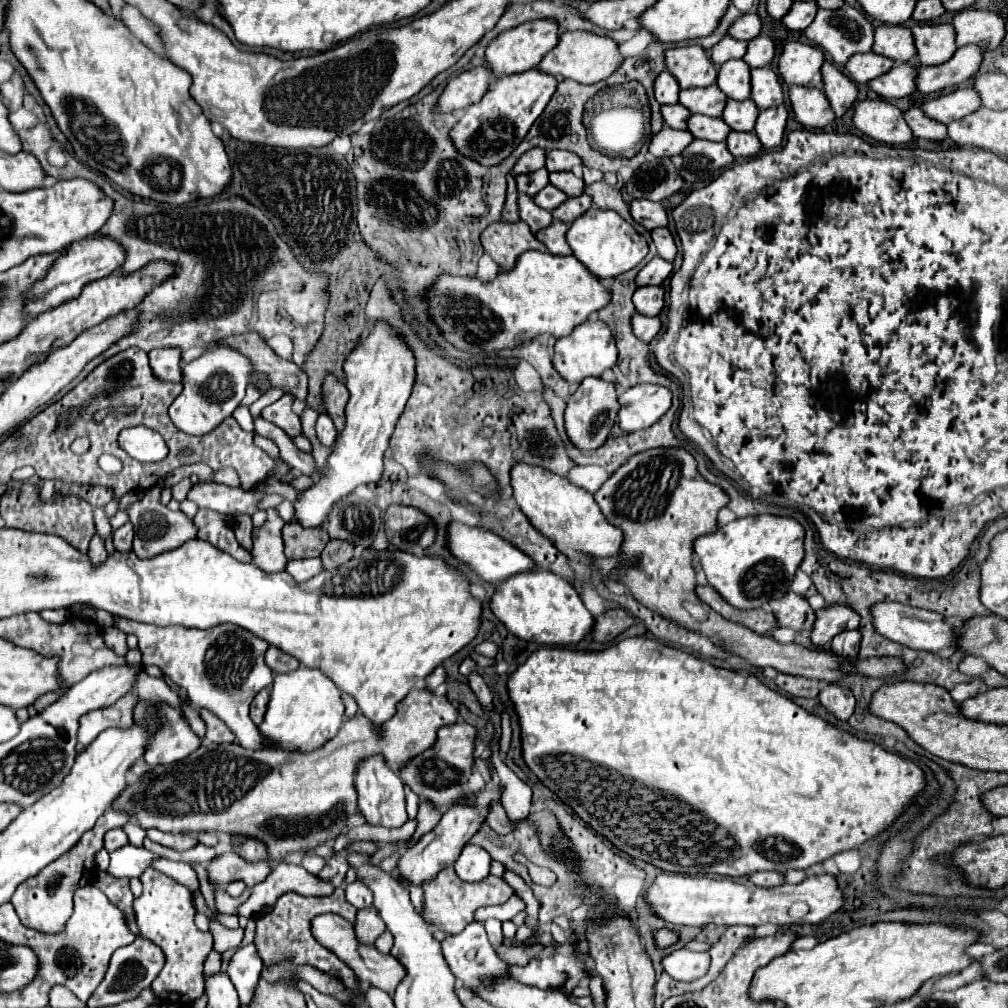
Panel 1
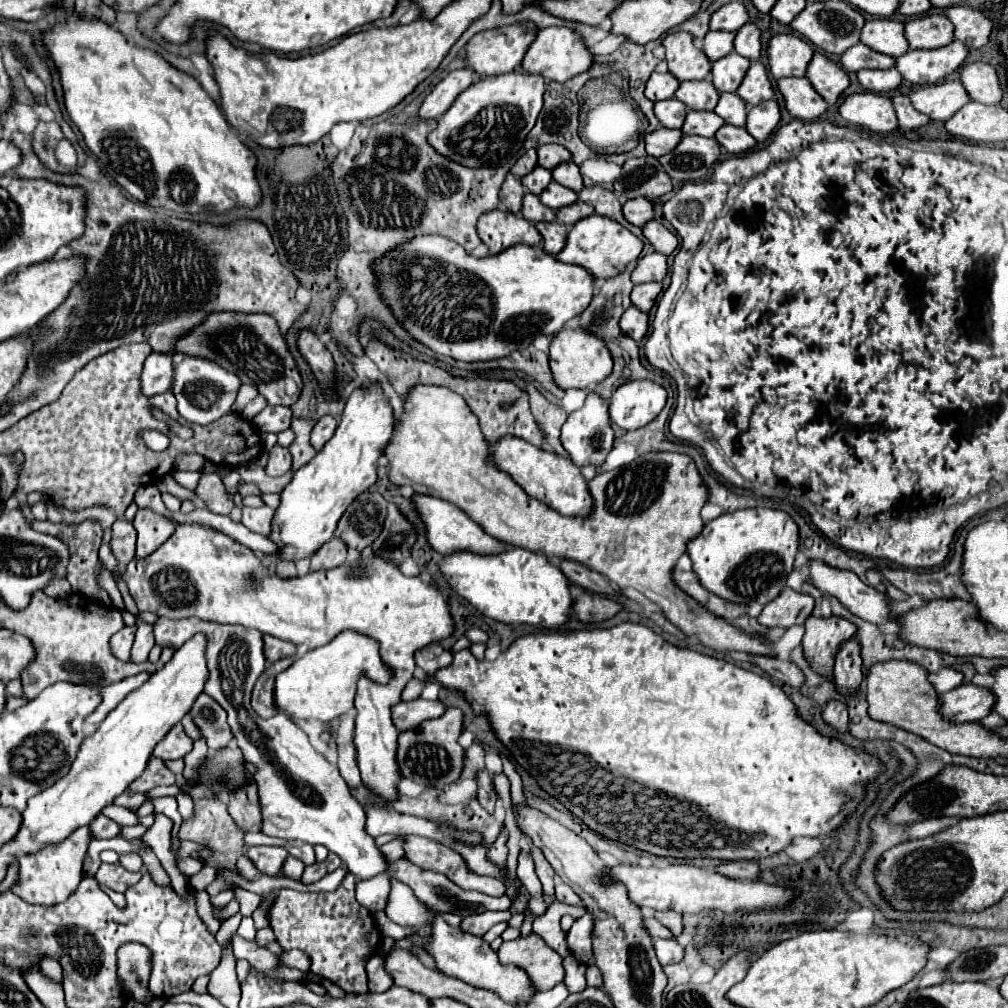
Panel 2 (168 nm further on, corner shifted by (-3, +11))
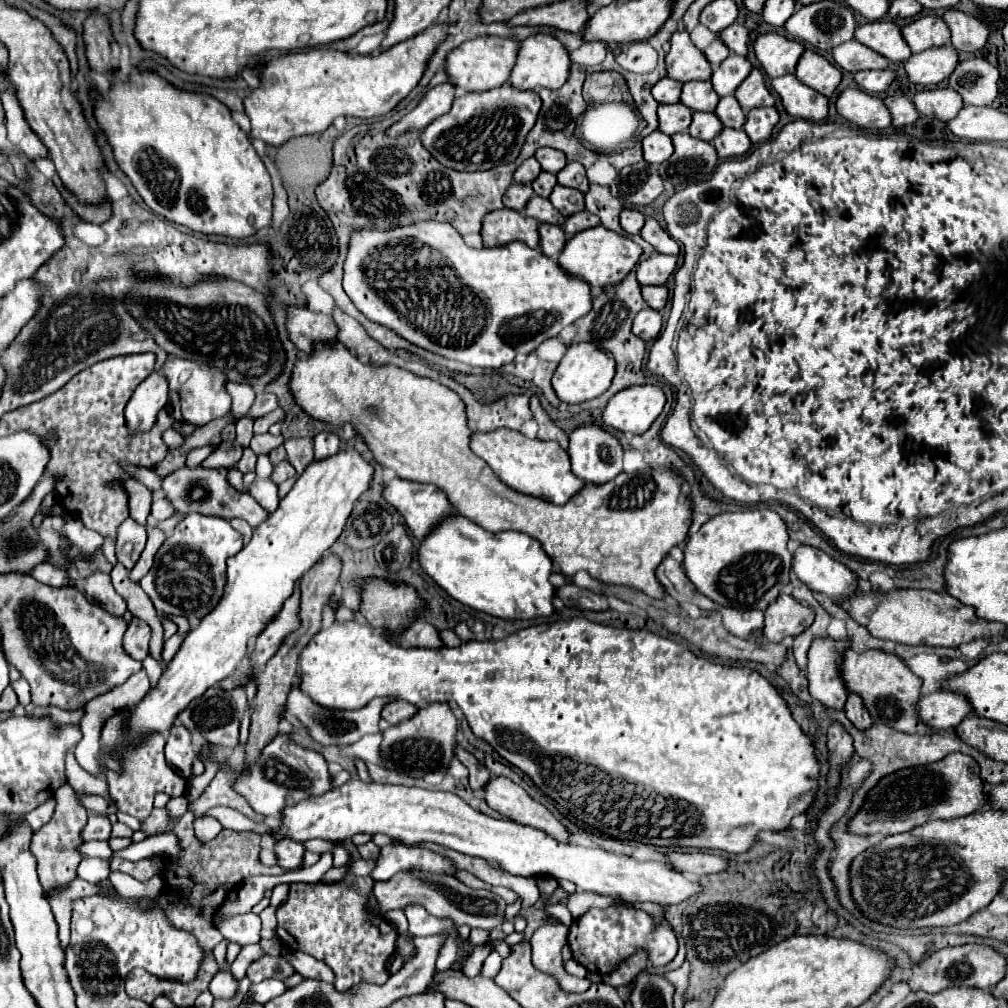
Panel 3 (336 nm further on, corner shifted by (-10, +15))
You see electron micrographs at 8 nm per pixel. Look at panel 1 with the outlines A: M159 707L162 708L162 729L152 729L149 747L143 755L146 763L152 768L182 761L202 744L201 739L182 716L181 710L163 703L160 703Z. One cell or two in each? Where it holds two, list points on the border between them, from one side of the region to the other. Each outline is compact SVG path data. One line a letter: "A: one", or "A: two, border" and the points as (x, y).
A: one

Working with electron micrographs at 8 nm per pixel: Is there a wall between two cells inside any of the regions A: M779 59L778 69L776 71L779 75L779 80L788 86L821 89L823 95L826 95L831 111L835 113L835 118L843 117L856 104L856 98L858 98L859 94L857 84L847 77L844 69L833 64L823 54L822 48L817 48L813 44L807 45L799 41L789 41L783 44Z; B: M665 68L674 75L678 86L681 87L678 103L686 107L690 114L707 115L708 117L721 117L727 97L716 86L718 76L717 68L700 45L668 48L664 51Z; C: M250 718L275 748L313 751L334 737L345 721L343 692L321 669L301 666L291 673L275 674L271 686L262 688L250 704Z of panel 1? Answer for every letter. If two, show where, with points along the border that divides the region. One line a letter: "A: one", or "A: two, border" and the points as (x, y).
A: two, border (827, 58), (820, 67), (821, 88)
B: two, border (714, 84), (691, 86), (681, 90)
C: two, border (270, 687), (266, 710), (260, 725)

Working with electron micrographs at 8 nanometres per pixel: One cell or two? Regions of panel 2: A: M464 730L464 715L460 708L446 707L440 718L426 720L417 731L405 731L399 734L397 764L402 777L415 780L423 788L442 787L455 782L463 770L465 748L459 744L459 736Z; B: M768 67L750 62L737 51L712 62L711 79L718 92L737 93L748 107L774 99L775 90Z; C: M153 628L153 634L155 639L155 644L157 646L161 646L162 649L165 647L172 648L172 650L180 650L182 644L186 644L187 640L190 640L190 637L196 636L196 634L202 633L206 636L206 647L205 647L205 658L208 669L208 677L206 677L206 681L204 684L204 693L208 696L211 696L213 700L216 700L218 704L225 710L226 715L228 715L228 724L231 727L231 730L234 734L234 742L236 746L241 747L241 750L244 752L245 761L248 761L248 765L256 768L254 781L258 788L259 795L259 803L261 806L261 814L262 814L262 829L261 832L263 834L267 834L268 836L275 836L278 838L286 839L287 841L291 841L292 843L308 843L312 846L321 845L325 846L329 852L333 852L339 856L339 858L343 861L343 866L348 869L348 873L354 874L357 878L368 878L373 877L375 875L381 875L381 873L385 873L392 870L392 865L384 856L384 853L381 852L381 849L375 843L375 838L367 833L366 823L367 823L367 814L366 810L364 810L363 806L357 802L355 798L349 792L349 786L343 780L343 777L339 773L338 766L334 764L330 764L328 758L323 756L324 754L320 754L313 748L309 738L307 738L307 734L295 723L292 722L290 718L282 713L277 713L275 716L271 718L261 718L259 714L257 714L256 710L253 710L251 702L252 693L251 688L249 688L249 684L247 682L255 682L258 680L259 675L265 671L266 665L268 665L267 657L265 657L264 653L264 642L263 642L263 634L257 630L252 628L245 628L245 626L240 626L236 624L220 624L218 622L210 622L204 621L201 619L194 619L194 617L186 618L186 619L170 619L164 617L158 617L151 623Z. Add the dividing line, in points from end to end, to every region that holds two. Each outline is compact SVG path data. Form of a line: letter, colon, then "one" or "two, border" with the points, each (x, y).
A: one
B: two, border (752, 62), (746, 70), (744, 78), (736, 90), (737, 92)
C: one

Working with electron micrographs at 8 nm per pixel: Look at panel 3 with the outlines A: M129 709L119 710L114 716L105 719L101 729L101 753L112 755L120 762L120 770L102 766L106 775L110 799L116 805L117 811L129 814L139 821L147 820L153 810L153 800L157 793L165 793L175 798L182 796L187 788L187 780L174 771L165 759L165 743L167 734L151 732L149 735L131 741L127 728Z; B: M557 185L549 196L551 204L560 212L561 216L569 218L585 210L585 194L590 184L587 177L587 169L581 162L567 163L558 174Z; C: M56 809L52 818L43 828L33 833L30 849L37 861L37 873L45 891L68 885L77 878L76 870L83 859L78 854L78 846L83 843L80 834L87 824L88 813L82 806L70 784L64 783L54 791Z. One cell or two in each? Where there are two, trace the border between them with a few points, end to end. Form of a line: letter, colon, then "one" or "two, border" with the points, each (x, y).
A: one
B: two, border (557, 184), (578, 189), (584, 194)
C: one

